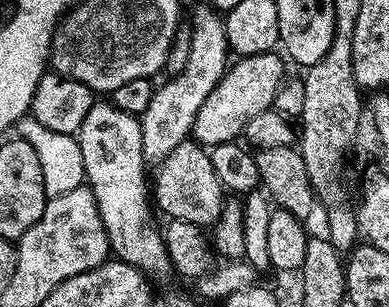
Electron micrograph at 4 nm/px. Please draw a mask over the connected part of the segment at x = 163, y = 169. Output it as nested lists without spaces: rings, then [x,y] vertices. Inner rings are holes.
[[[191,139],[173,147],[173,151],[169,151],[167,158],[154,170],[153,201],[168,213],[168,218],[188,220],[202,227],[214,226],[223,213],[225,190],[217,179],[217,171],[213,171],[210,152]]]

